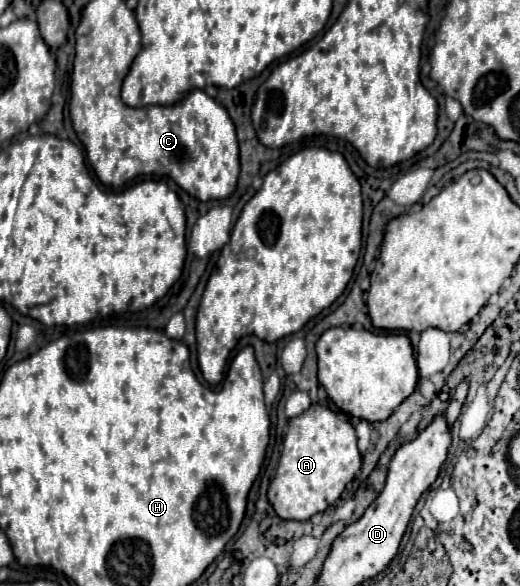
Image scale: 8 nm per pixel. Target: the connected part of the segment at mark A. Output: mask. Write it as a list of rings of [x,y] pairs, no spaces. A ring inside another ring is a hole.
[[[312,403],[302,415],[292,417],[288,421],[288,433],[284,437],[284,447],[282,447],[282,455],[280,455],[280,461],[276,467],[276,475],[268,487],[268,501],[272,503],[278,517],[306,521],[314,513],[322,513],[330,505],[336,503],[336,499],[342,495],[346,483],[350,483],[356,477],[356,473],[360,471],[360,465],[362,465],[362,457],[356,447],[354,427],[348,421],[342,421],[328,407],[324,407],[320,403]]]

